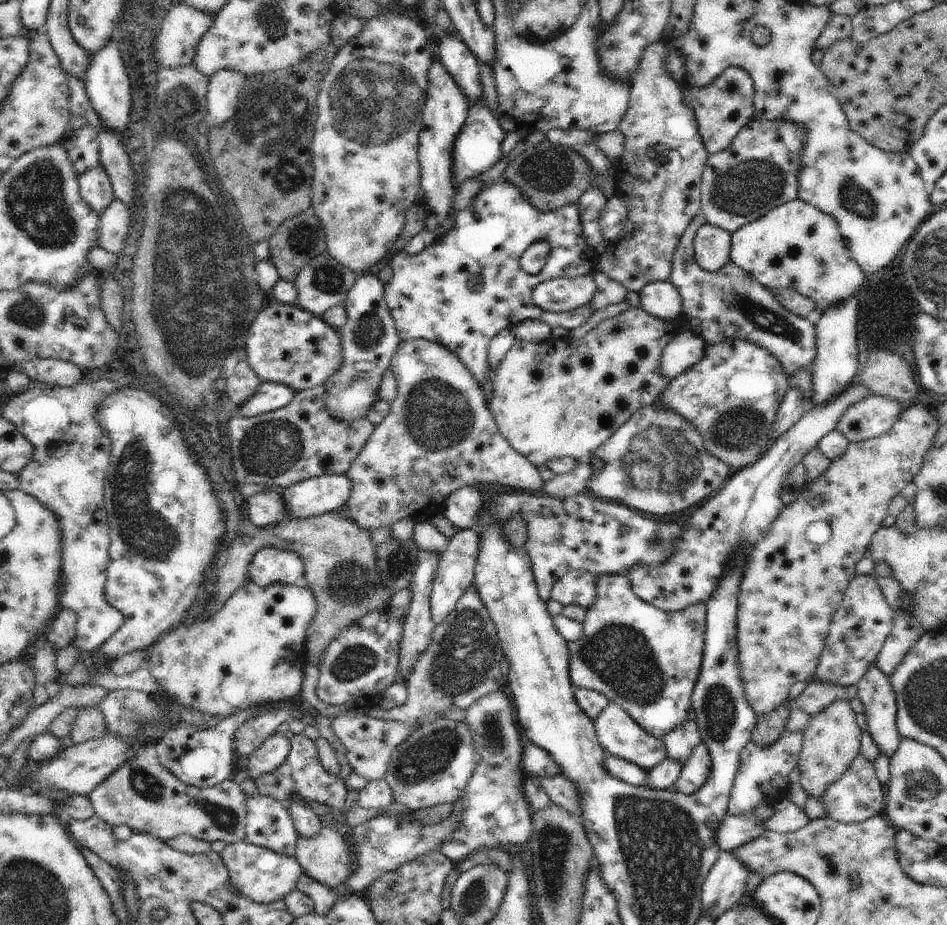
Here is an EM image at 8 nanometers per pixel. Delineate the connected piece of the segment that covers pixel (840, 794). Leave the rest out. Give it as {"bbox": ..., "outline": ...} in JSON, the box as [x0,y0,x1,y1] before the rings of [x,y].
{"bbox":[821,754,885,823],"outline":[[[859,754],[848,770],[834,783],[821,798],[827,816],[841,823],[859,823],[878,814],[883,815],[885,808],[885,789],[878,780],[872,761]]]}

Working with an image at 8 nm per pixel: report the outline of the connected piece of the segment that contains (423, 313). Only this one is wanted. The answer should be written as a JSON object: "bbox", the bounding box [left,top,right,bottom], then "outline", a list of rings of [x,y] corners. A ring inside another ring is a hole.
{"bbox":[383,178,599,384],"outline":[[[501,178],[480,190],[466,208],[455,214],[452,228],[433,240],[422,252],[410,255],[403,250],[392,254],[388,260],[393,270],[392,278],[384,285],[383,293],[402,341],[426,339],[444,345],[464,363],[477,383],[482,384],[489,371],[487,348],[492,338],[502,329],[513,328],[525,320],[539,320],[549,327],[558,326],[571,331],[590,318],[593,313],[590,304],[570,312],[553,313],[536,306],[531,296],[534,287],[541,282],[557,278],[575,279],[590,274],[597,267],[599,255],[588,246],[577,203],[555,211],[540,212],[518,186]],[[544,239],[551,246],[548,262],[540,272],[529,275],[519,265],[522,253],[535,242]]]}

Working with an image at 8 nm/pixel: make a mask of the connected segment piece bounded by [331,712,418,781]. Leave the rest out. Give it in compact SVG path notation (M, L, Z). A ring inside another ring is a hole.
M353 712L331 718L331 727L335 735L346 747L346 758L352 770L362 778L369 781L377 781L385 778L390 757L394 749L407 739L418 727L398 721L386 721L370 716L356 715Z

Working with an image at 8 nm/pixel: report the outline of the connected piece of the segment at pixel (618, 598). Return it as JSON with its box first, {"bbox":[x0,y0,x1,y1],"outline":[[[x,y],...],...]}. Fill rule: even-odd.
{"bbox":[567,574,707,739],"outline":[[[628,574],[601,575],[596,602],[587,610],[580,638],[567,642],[569,673],[574,689],[587,688],[602,693],[624,709],[648,734],[662,739],[691,717],[691,694],[701,671],[707,604],[694,603],[679,611],[665,611],[638,598]]]}

